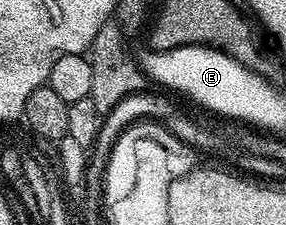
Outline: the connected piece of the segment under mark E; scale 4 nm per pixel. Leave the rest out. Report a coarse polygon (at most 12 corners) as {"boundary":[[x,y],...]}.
{"boundary":[[218,49],[138,54],[139,68],[220,118],[246,120],[245,77]]}

